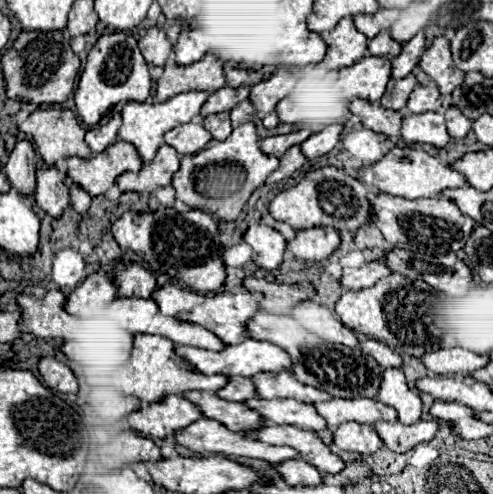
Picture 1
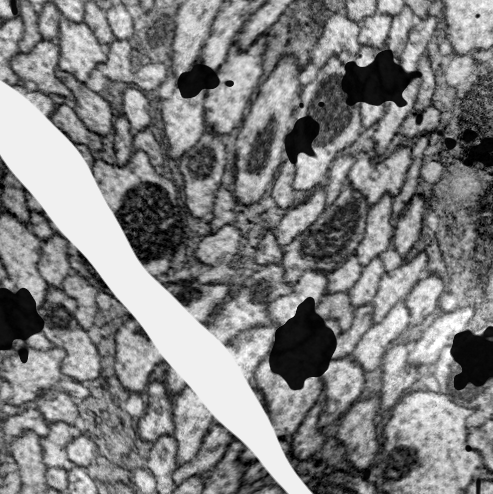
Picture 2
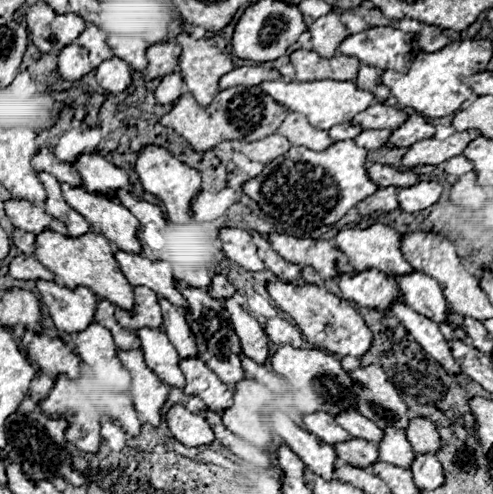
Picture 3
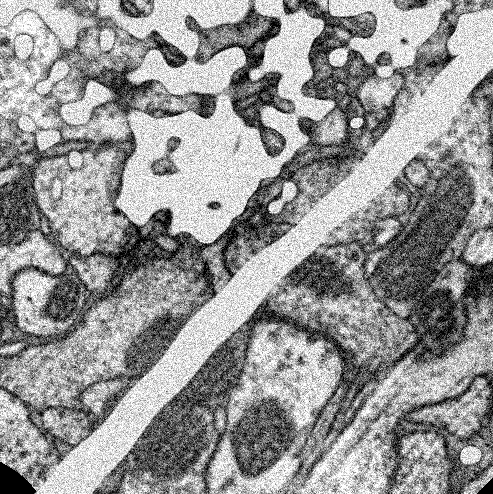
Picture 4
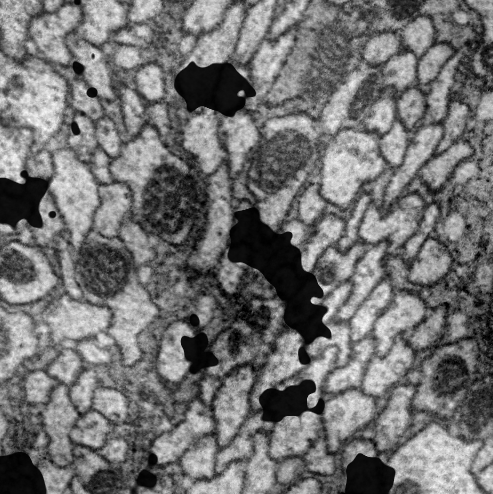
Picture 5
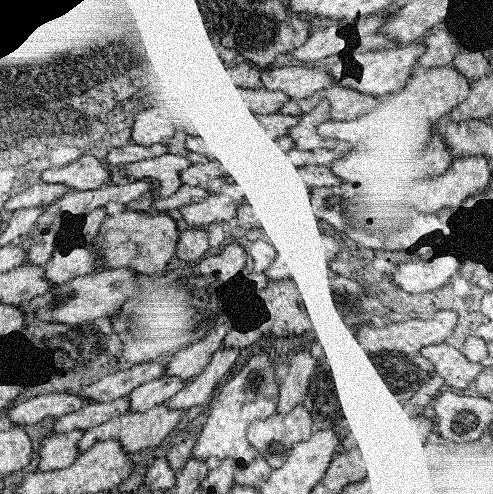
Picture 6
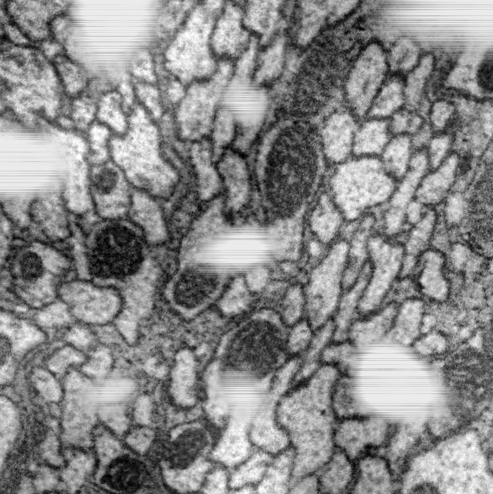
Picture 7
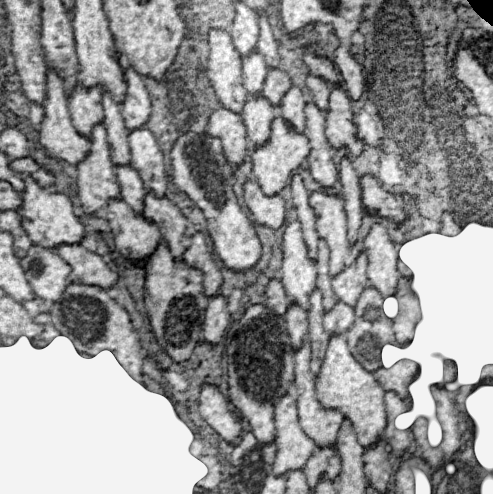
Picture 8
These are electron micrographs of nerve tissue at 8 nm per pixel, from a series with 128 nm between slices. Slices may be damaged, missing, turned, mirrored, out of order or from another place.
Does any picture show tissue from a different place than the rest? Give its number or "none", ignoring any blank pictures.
4

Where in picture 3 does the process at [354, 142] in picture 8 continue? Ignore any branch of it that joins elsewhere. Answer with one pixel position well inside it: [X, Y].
[294, 490]

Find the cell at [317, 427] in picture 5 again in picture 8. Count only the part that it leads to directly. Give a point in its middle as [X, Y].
[343, 383]

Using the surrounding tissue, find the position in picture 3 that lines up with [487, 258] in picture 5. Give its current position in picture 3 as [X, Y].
[166, 476]

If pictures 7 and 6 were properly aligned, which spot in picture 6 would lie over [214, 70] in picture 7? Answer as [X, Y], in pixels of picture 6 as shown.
[121, 433]

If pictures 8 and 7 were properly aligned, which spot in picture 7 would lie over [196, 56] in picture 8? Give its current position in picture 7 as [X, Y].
[340, 70]

